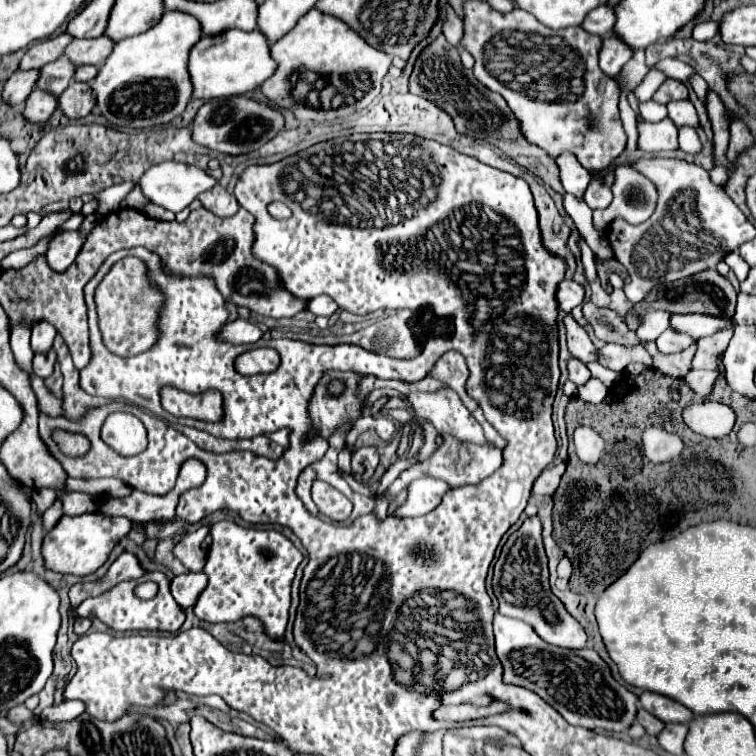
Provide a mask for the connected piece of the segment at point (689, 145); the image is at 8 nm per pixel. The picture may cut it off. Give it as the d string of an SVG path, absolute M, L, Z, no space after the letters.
M681 126L679 128L679 148L685 152L697 152L701 150L701 142L691 126Z

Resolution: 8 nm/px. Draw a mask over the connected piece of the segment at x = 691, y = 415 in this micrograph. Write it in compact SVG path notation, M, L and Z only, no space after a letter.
M709 400L685 407L682 417L692 431L707 438L727 435L736 422L736 415L729 406Z

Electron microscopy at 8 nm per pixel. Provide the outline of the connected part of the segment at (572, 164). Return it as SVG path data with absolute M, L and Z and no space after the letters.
M561 152L557 158L555 158L559 170L561 170L561 182L563 182L563 188L573 194L575 198L583 198L583 192L585 192L585 184L589 184L589 172L579 164L577 156L571 154L571 152Z

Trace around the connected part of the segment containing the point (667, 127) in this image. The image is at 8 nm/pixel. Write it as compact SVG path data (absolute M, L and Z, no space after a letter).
M671 118L661 122L639 122L639 146L643 150L675 150L677 148L677 126Z

